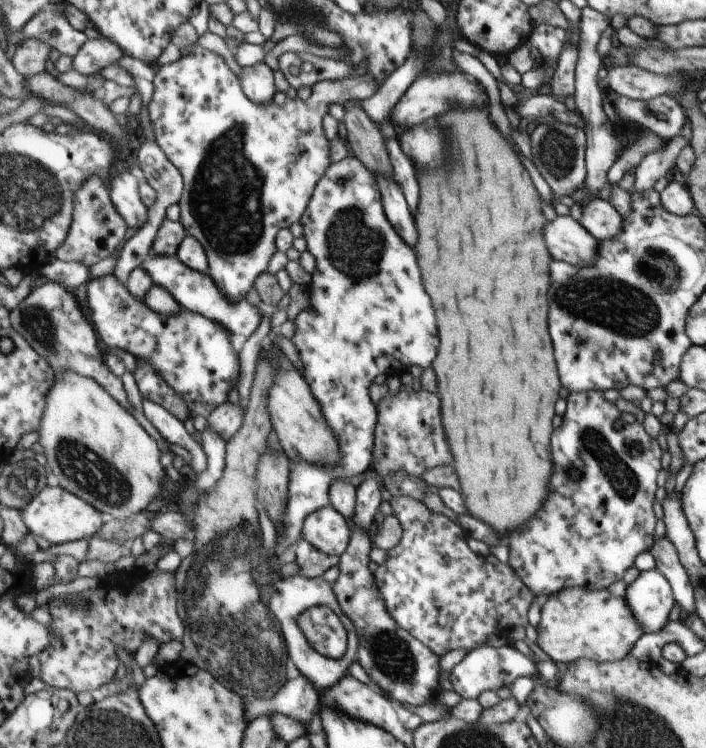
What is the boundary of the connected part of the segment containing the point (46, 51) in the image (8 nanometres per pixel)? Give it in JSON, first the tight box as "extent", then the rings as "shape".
{"extent":[12,38,53,78],"shape":[[[25,38],[17,46],[12,61],[17,70],[27,78],[45,71],[51,50],[53,47],[49,43],[44,43],[38,38]]]}

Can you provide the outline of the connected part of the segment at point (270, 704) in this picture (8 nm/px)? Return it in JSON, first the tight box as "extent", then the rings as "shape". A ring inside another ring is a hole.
{"extent":[241,673,319,726],"shape":[[[301,673],[290,678],[288,683],[277,692],[275,698],[249,699],[241,696],[243,701],[243,717],[251,723],[257,716],[268,713],[280,713],[299,719],[305,726],[309,724],[310,714],[316,712],[319,704],[318,692],[312,682]]]}

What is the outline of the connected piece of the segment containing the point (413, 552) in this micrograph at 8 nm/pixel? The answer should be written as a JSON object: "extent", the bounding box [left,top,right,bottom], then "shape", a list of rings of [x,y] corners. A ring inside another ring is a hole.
{"extent":[373,495,535,655],"shape":[[[403,495],[392,497],[389,504],[392,515],[402,526],[402,535],[400,541],[388,550],[386,561],[378,565],[373,574],[386,609],[401,630],[407,631],[435,654],[442,655],[455,648],[473,650],[494,632],[527,624],[525,614],[535,596],[511,568],[475,556],[467,548],[459,525],[441,514],[429,511],[421,501]]]}

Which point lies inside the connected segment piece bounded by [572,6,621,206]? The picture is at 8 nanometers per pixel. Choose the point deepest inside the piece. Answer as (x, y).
(602, 146)

